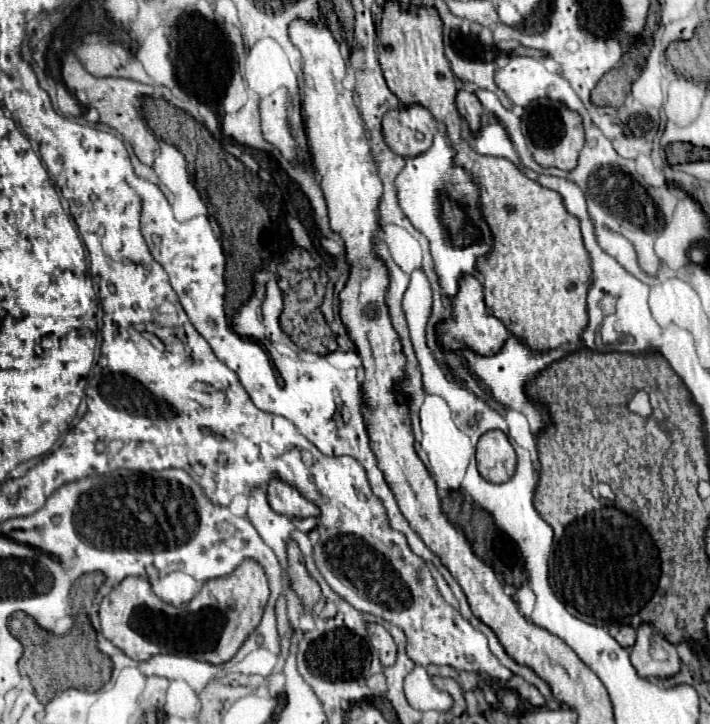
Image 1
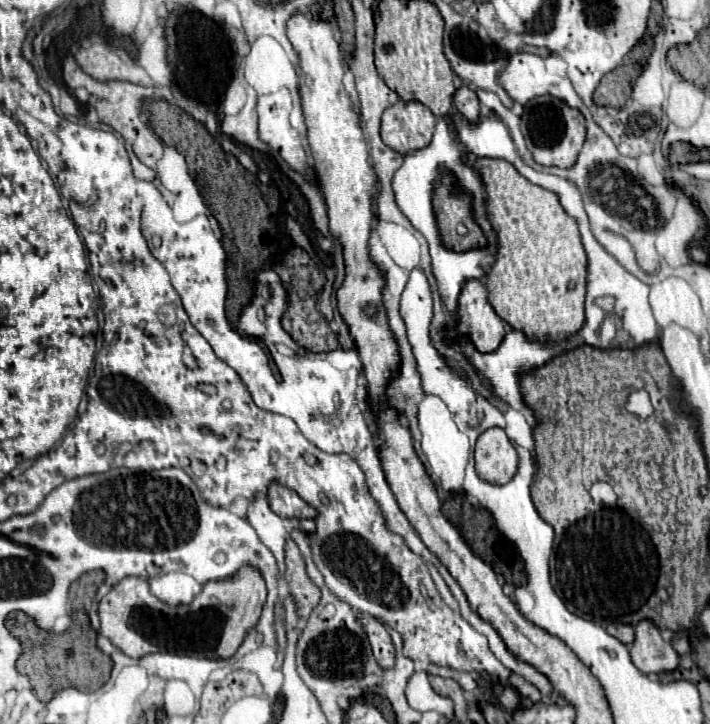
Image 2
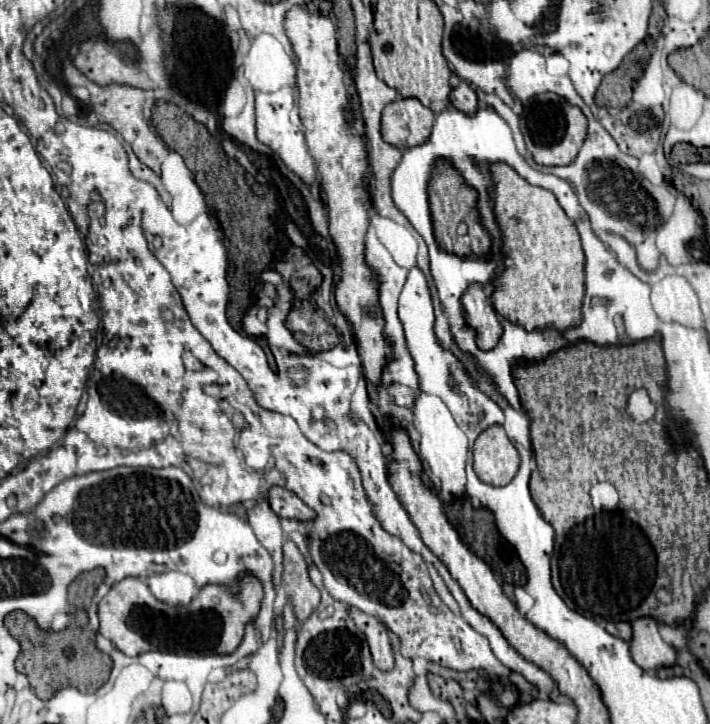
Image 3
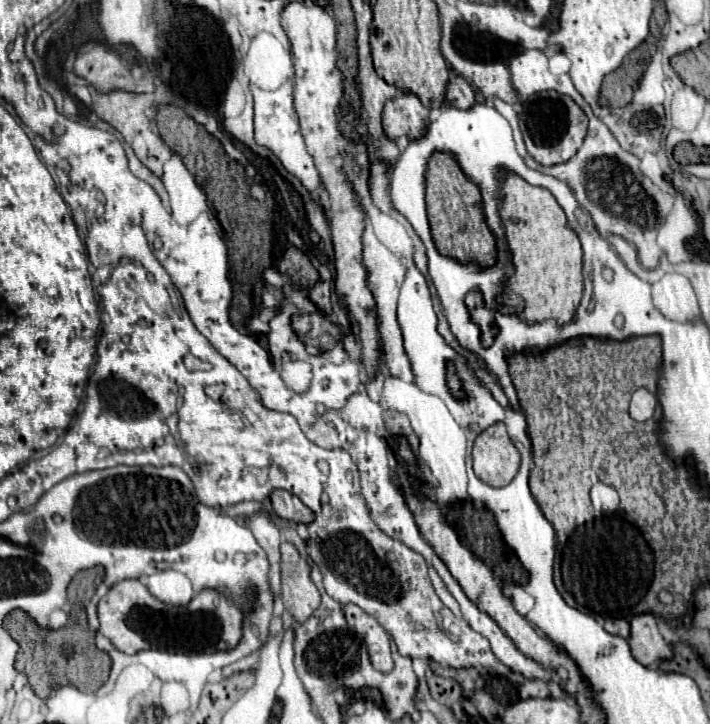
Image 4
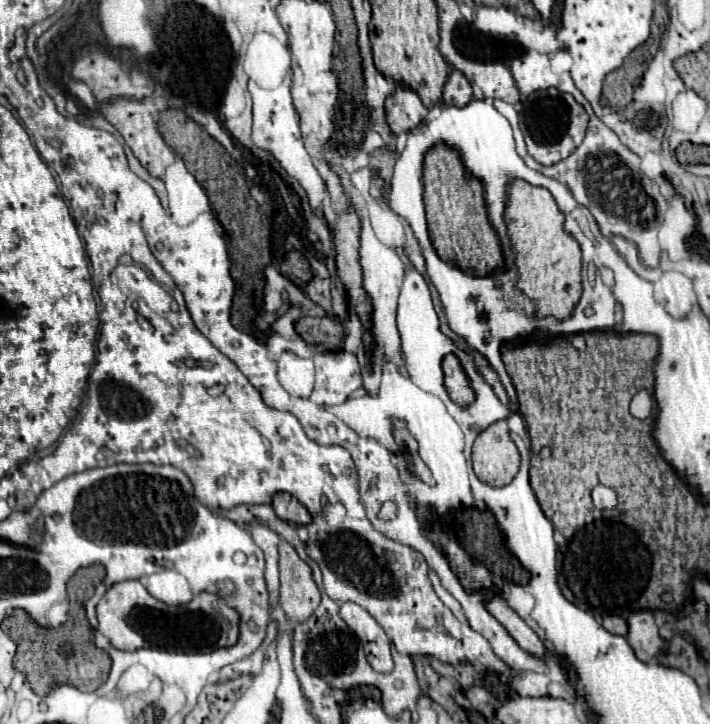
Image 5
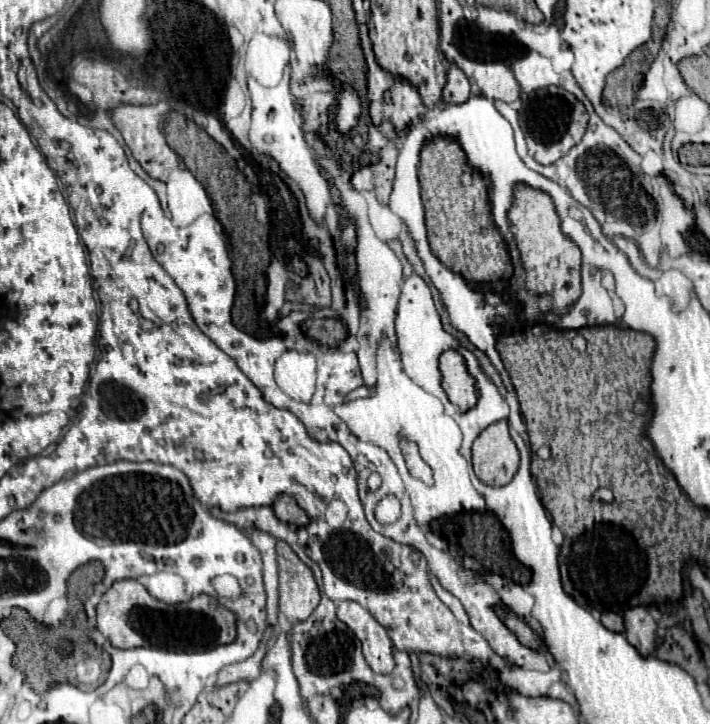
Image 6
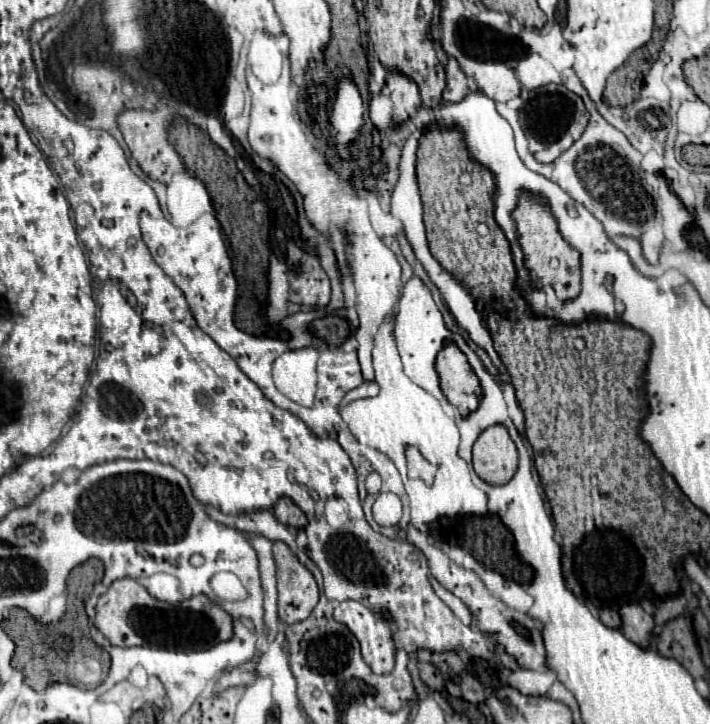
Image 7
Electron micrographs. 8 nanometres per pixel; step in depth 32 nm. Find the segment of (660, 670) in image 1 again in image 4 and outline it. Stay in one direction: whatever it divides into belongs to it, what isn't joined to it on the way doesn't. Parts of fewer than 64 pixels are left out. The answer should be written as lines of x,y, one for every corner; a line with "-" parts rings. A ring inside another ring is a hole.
642,614
630,620
630,650
632,656
646,666
654,666
660,660
670,660
672,654
672,646
664,642
664,638
658,632
656,626
656,618
652,614

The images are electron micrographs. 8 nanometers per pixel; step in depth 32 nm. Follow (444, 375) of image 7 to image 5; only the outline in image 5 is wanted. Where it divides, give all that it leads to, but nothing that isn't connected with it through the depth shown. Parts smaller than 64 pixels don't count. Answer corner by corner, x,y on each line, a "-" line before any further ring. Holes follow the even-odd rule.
446,356
444,362
442,362
442,368
444,368
444,384
448,388
450,398
460,406
470,404
474,400
474,392
470,390
468,380
464,378
464,374
460,370
458,358
456,356

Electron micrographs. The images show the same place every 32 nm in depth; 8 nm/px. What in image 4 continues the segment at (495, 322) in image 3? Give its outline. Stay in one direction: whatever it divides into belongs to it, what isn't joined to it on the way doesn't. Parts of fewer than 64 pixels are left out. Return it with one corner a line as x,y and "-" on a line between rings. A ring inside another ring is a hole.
474,292
466,296
466,304
470,304
470,312
474,312
474,320
482,324
482,332
486,332
486,336
482,336
482,344
486,344
488,348
490,344
494,344
494,340
490,340
490,336
494,336
494,328
490,328
490,320
494,320
494,312
490,312
490,308
482,304
482,296
474,296

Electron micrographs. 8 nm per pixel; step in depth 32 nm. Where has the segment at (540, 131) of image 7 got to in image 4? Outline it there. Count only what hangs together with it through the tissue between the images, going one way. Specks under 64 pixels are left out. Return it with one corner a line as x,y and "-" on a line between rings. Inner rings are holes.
554,90
534,94
524,102
524,112
520,114
520,130
524,134
524,142
528,154
542,166
564,164
578,152
584,142
588,128
588,118
580,106
576,106
568,96
562,96

